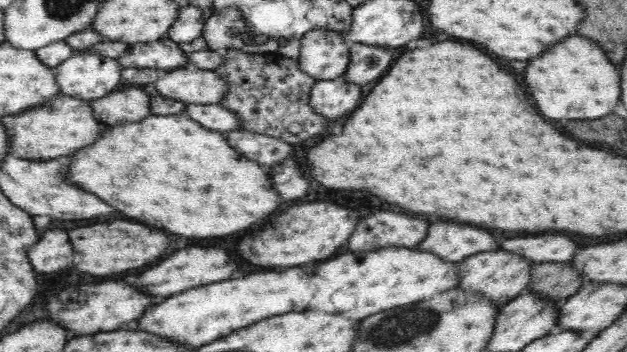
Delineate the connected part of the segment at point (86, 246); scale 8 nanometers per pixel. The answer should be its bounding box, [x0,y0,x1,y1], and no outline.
[68,221,168,275]

